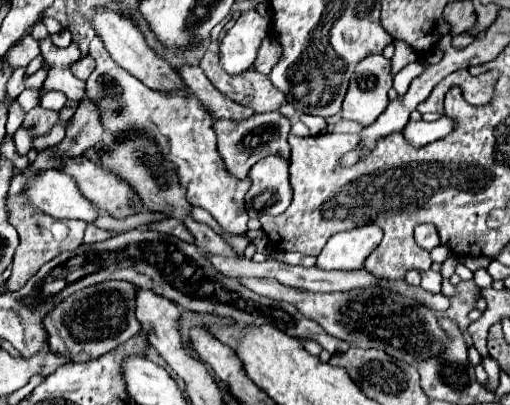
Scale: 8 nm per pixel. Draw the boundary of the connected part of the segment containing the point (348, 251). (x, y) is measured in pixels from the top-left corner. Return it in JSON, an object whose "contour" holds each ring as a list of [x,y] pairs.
{"contour":[[[376,225],[356,227],[346,233],[336,233],[330,237],[322,253],[318,255],[318,269],[362,269],[366,257],[380,245],[382,231]]]}

